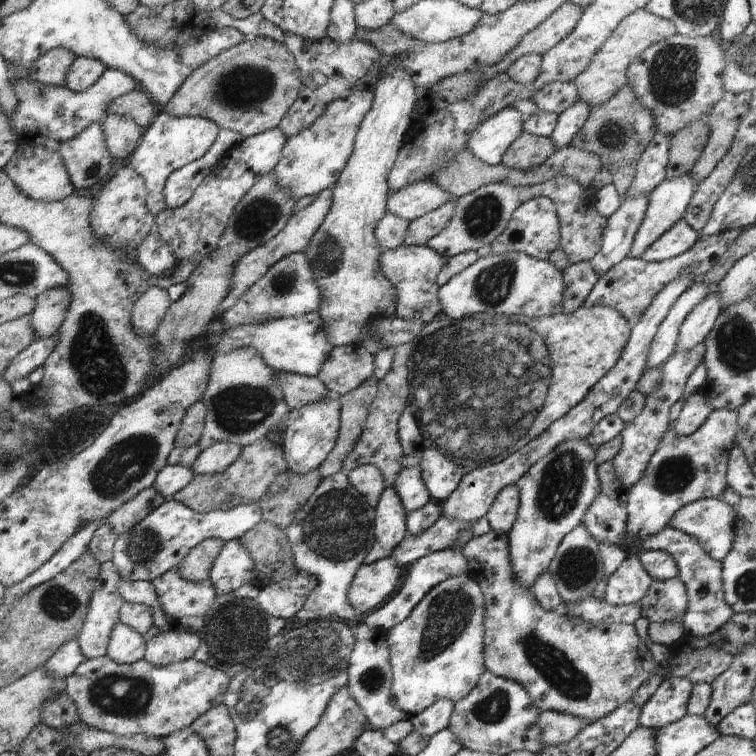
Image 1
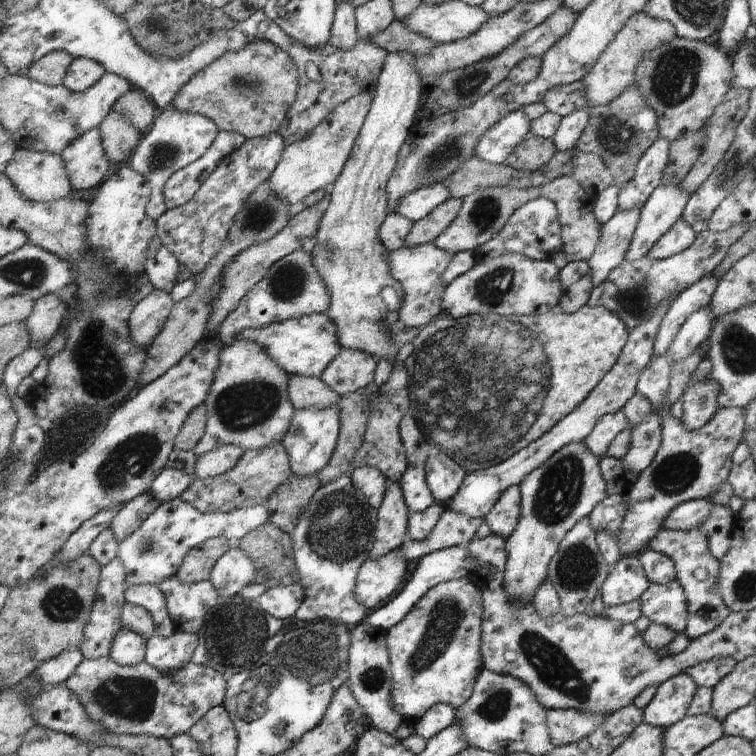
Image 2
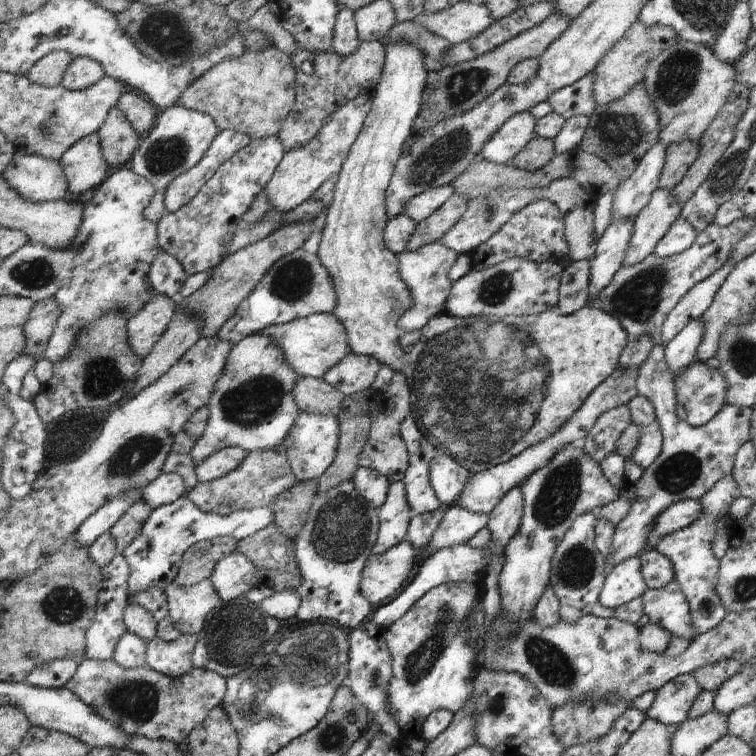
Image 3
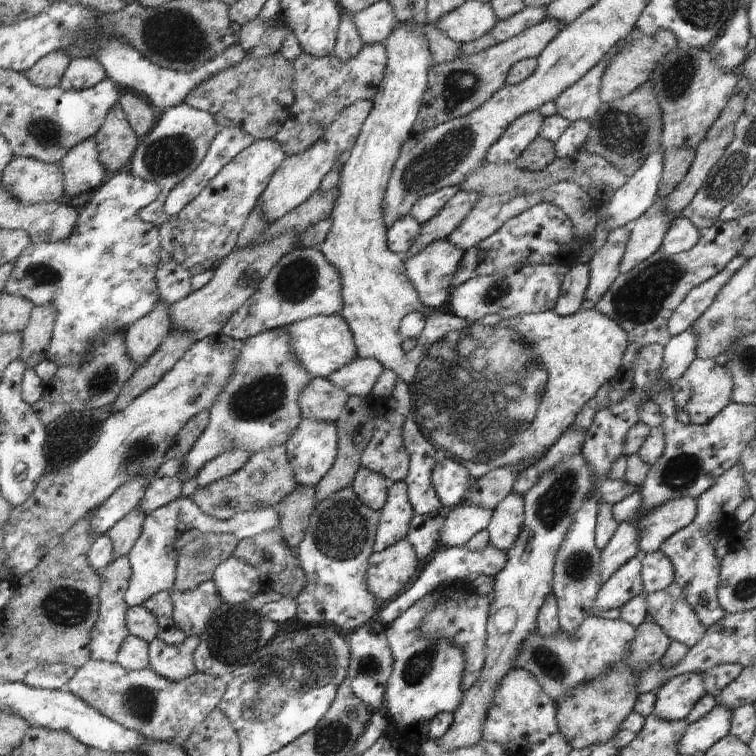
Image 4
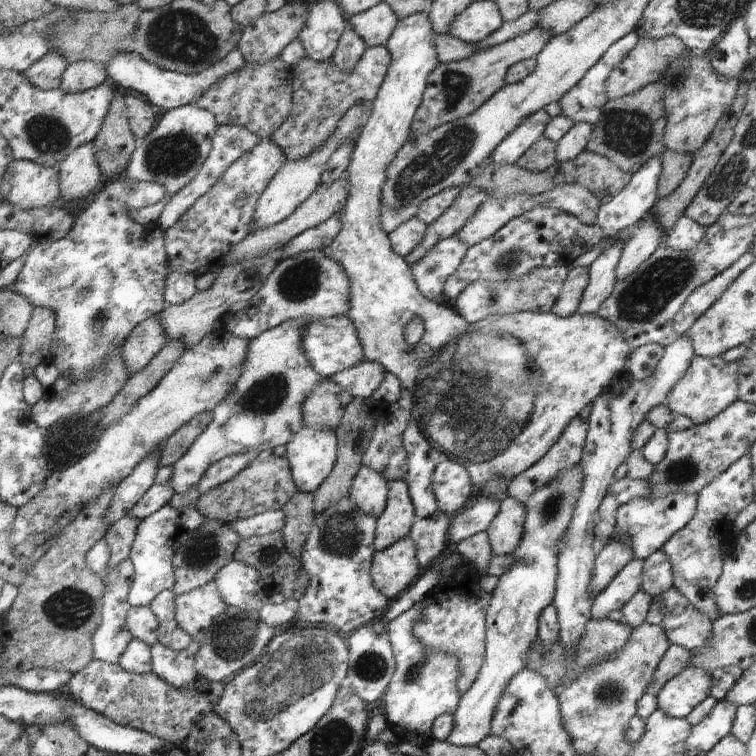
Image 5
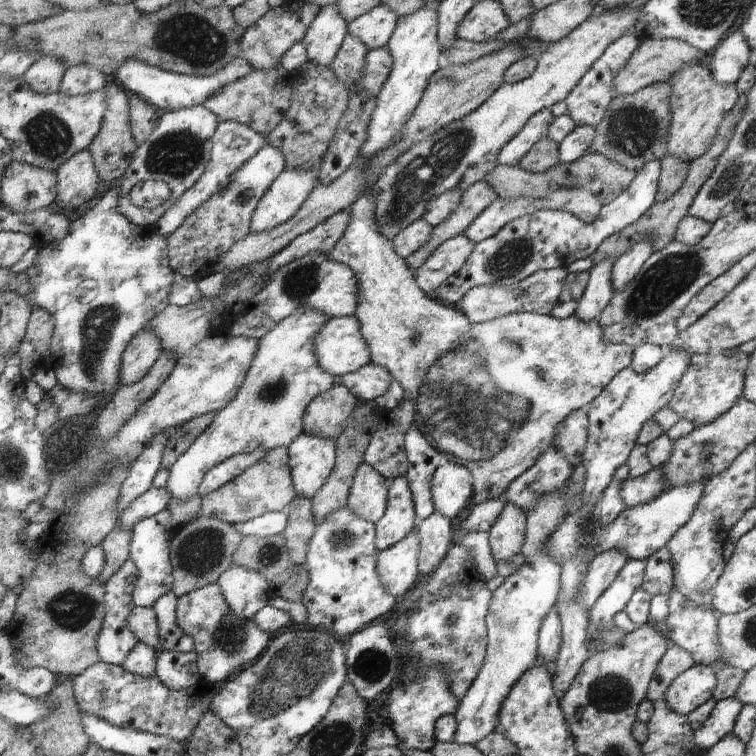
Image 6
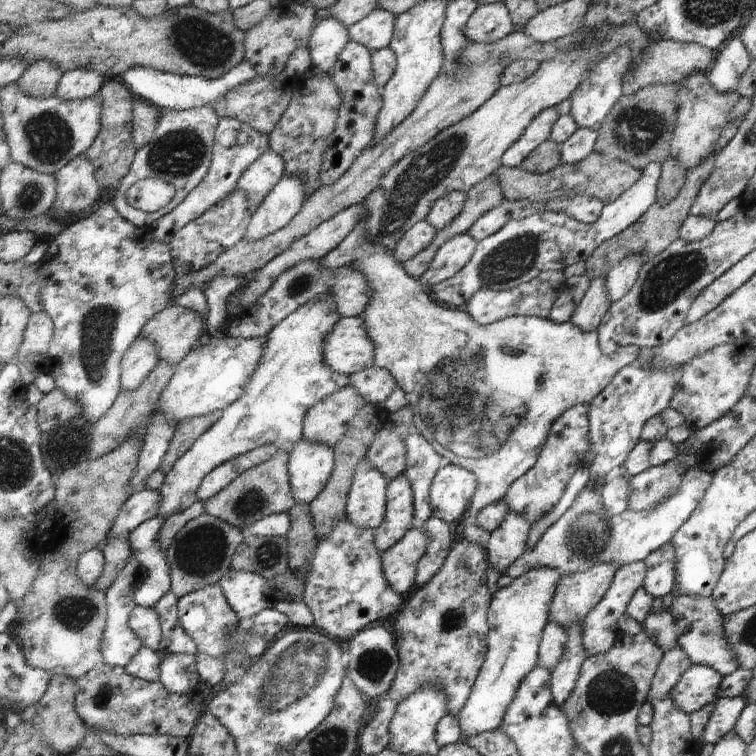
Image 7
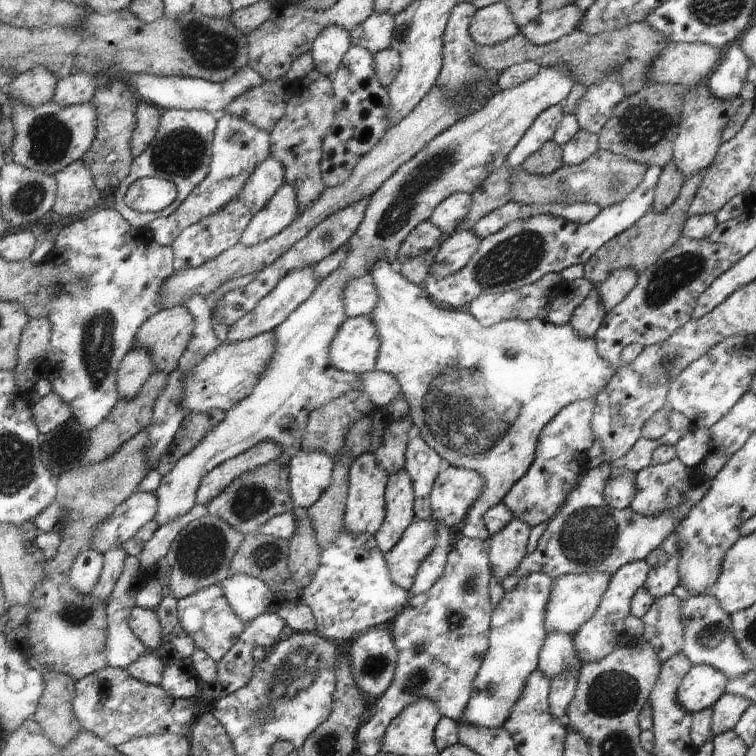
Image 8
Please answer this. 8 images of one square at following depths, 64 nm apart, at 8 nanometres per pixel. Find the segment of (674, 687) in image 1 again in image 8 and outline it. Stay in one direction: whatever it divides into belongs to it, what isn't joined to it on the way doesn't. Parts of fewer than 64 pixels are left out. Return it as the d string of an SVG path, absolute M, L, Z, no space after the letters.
M691 665L682 676L675 698L690 715L711 708L724 693L727 678L718 670L705 665Z

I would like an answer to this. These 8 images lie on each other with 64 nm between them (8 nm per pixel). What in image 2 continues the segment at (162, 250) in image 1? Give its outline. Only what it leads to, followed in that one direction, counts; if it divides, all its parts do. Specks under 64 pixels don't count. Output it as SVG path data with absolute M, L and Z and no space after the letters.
M156 235L153 236L143 262L144 275L151 288L161 292L171 292L173 285L178 282L180 268L177 259L163 248Z

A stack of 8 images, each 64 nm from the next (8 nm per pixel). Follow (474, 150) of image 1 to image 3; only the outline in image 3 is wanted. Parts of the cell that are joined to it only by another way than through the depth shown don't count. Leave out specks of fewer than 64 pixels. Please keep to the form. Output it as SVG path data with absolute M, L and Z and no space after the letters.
M528 111L511 116L483 142L479 156L495 164L509 164L513 156L535 136L535 121Z

